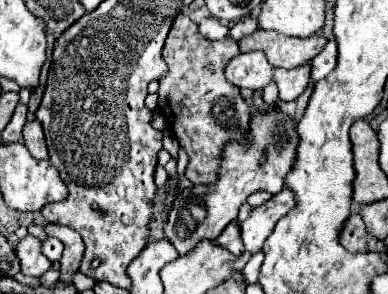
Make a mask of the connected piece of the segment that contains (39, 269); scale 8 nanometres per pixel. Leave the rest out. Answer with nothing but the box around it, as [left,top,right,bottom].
[16,234,52,278]

